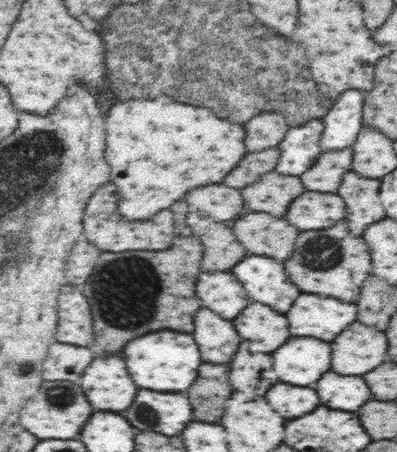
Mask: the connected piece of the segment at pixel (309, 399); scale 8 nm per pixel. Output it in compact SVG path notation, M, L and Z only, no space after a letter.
M276 384L268 394L266 394L270 406L280 412L284 418L298 418L306 414L308 410L312 412L318 406L318 396L310 388L298 388L298 386L288 386L288 384Z

